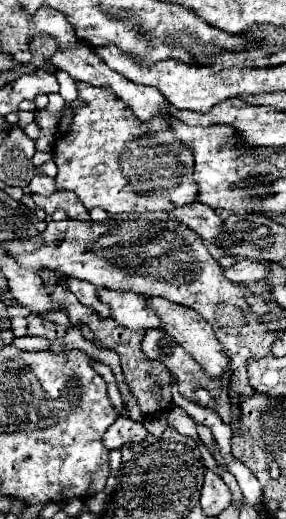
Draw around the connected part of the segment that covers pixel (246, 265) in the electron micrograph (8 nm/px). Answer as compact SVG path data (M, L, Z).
M240 260L230 270L224 270L224 276L232 282L252 282L268 278L268 262L258 260Z

